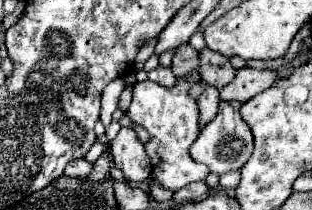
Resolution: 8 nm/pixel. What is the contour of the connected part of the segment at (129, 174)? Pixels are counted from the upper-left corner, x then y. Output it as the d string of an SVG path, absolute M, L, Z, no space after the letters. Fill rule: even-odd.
M123 126L109 148L115 156L115 166L125 174L129 182L139 184L151 176L153 168L151 168L149 156L133 128Z

